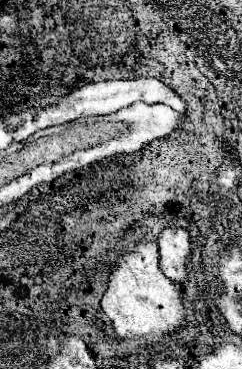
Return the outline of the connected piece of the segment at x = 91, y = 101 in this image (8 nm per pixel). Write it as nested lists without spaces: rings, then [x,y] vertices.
[[[138,77],[138,79],[120,79],[120,81],[102,81],[102,83],[90,83],[90,85],[82,85],[78,89],[74,89],[68,99],[64,99],[60,105],[52,107],[50,113],[46,113],[48,117],[56,119],[56,115],[64,115],[64,125],[82,117],[92,117],[92,115],[108,115],[108,113],[116,113],[136,101],[144,101],[144,103],[166,103],[172,109],[186,113],[188,103],[164,81],[160,81],[158,77]]]

